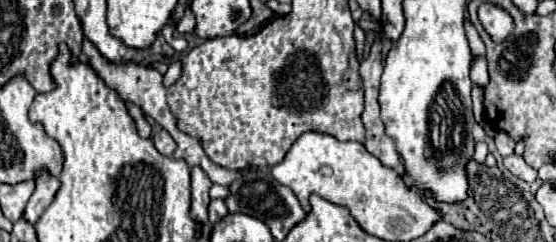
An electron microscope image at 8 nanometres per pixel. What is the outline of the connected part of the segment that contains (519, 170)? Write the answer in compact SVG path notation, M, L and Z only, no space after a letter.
M511 154L511 156L507 156L507 158L503 160L503 164L507 166L507 170L509 170L511 174L515 174L517 178L521 178L521 180L525 180L525 182L537 180L537 170L533 170L521 156Z

